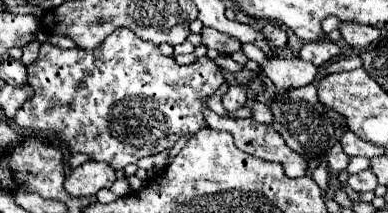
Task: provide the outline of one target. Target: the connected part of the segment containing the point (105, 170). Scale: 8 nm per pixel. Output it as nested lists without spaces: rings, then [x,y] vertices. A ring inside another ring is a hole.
[[[87,161],[81,167],[73,169],[65,179],[65,191],[71,197],[89,197],[99,189],[109,189],[115,183],[115,171],[107,163]]]

